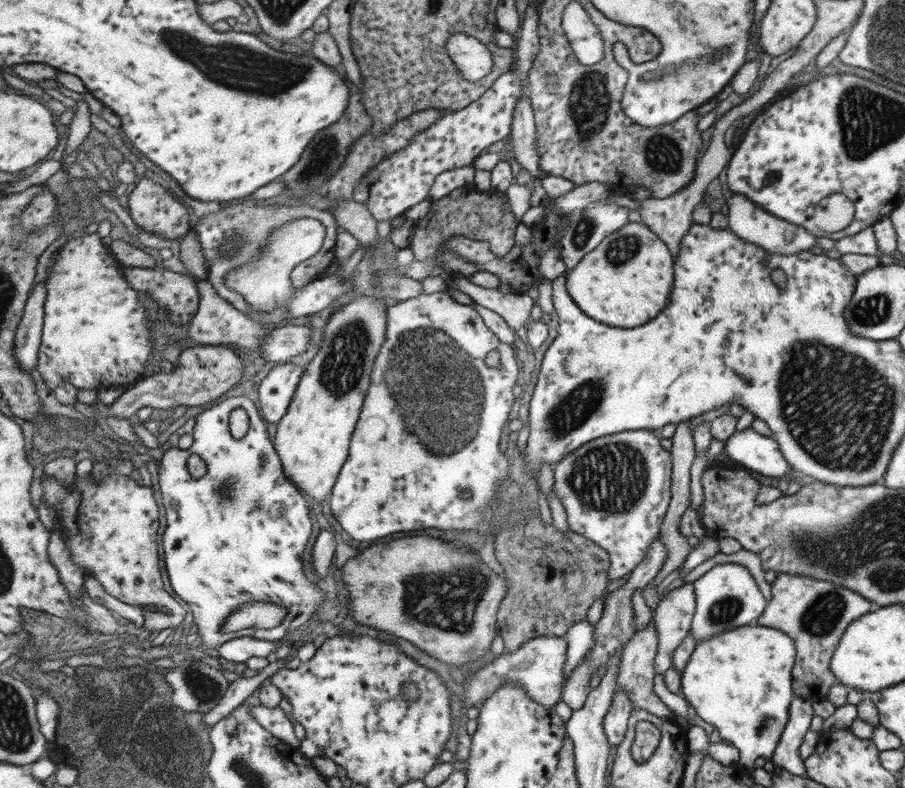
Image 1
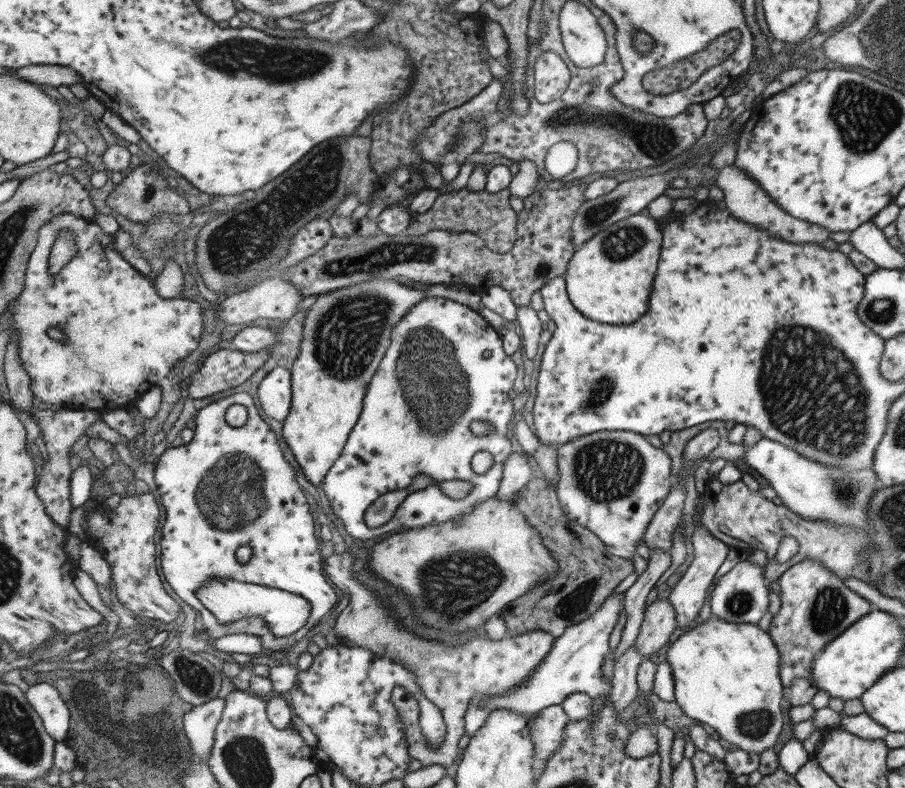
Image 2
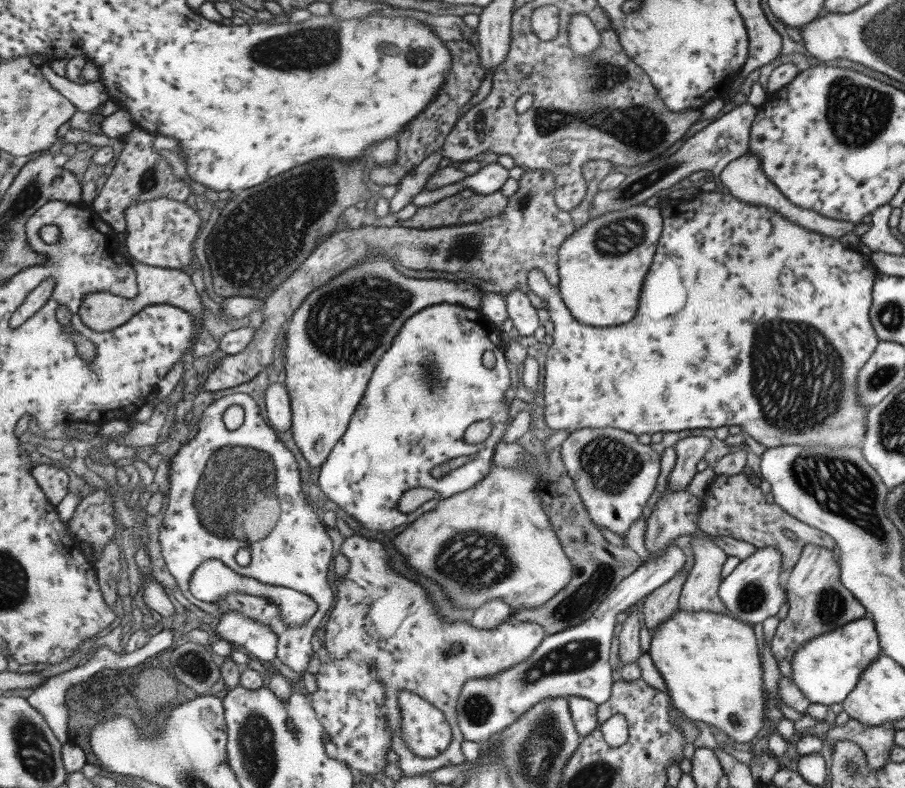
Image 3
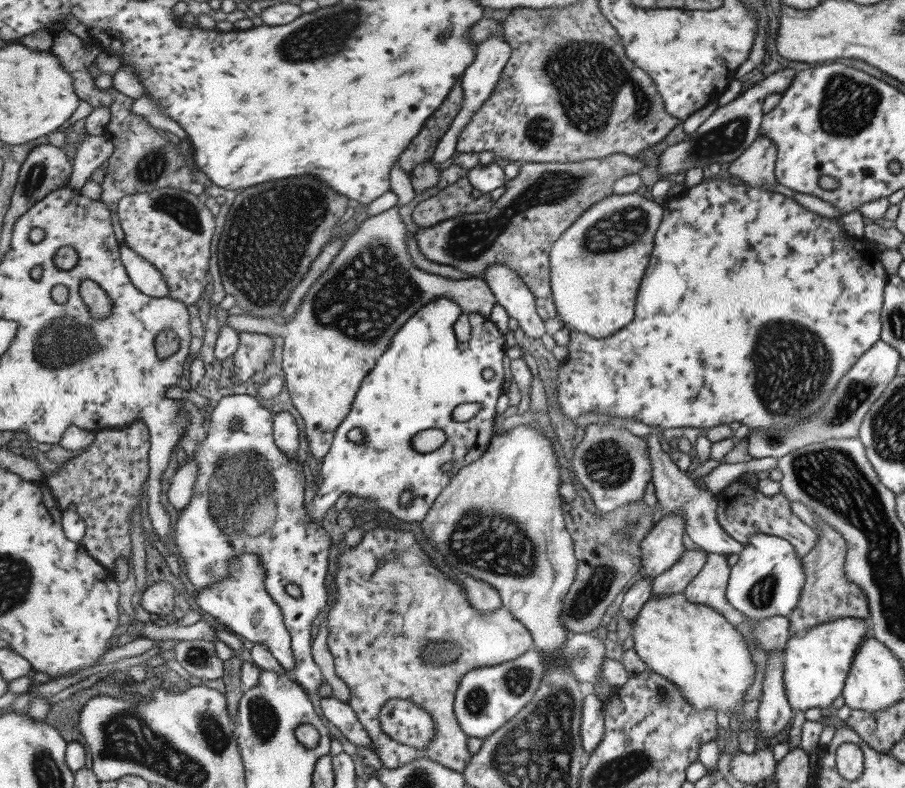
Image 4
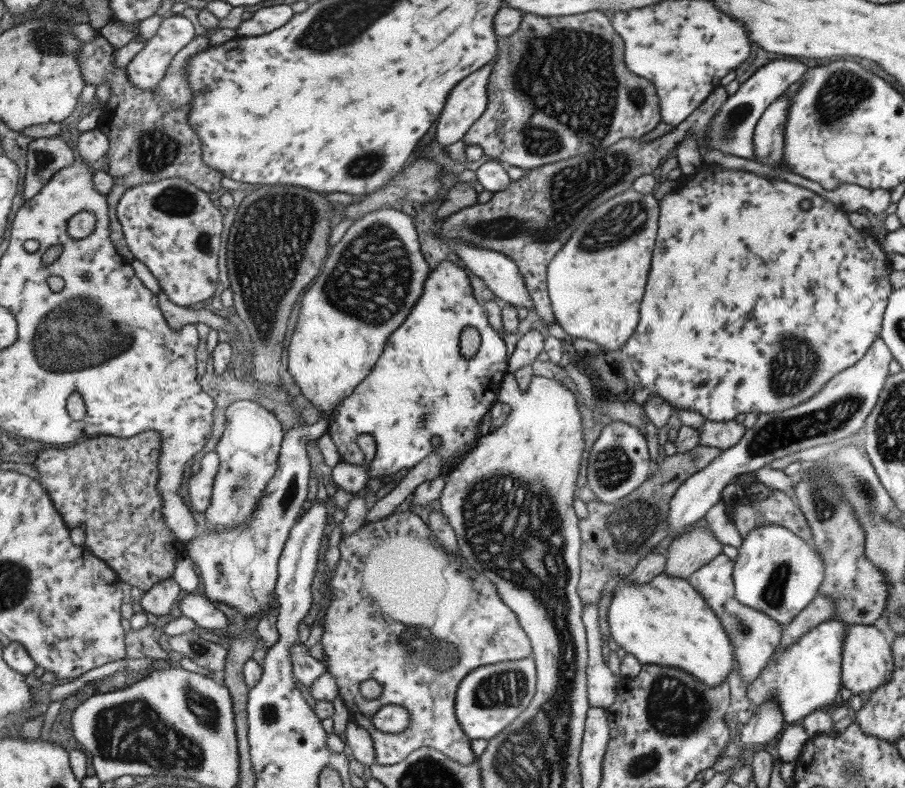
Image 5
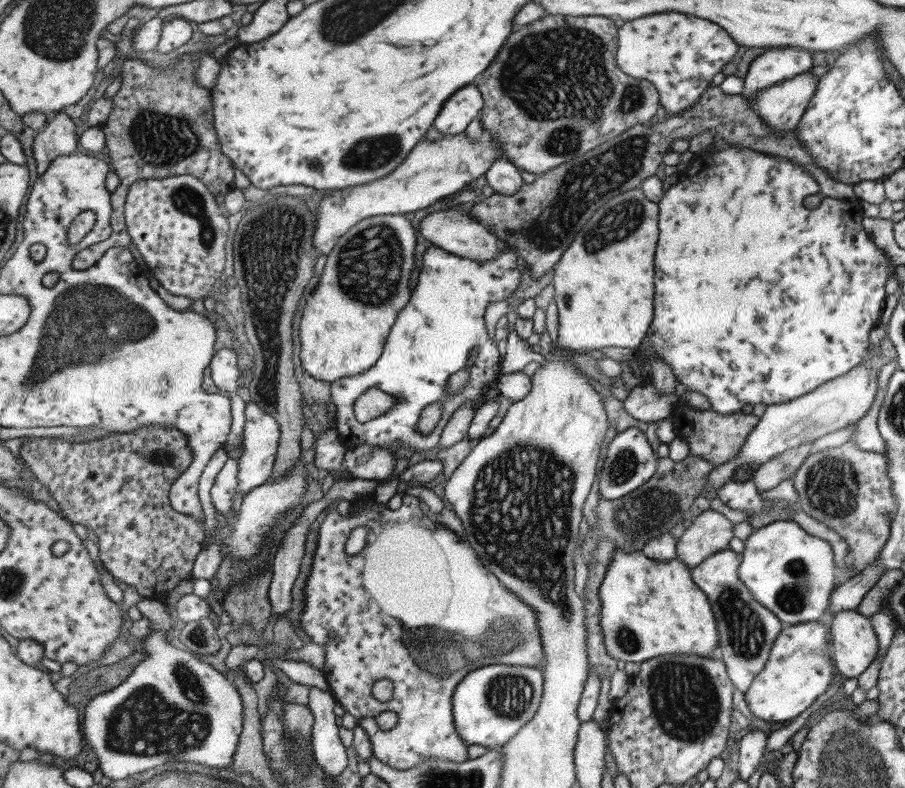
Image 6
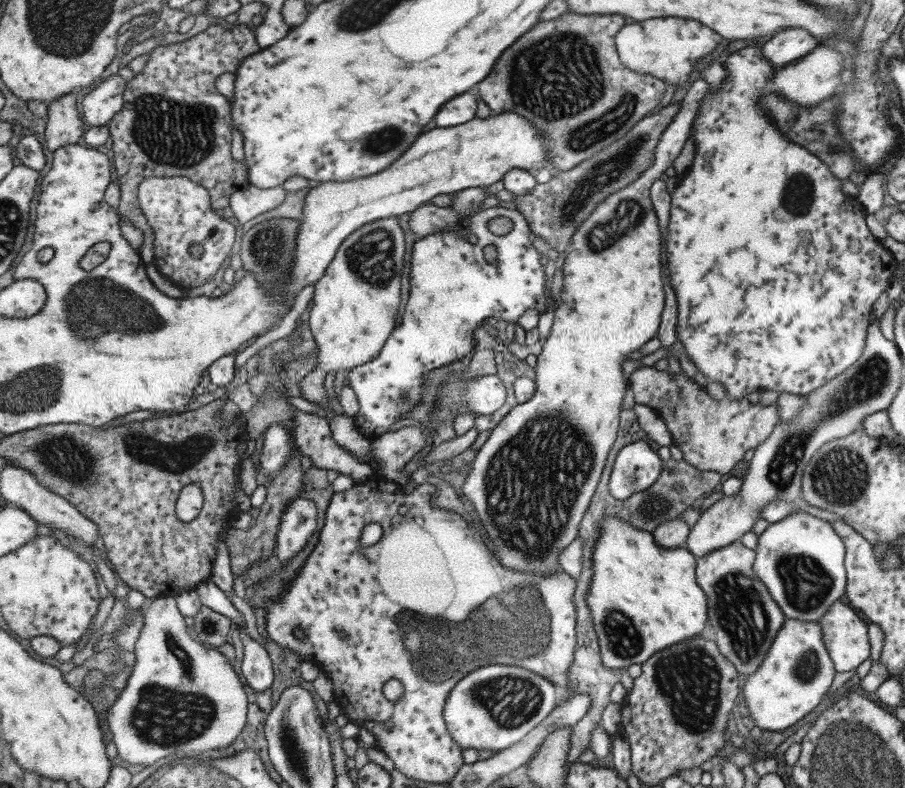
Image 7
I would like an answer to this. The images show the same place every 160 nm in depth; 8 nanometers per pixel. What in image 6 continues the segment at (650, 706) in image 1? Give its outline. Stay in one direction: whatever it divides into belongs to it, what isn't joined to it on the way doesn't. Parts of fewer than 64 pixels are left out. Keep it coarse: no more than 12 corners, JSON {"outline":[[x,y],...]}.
{"outline":[[701,512],[676,539],[675,558],[692,569],[728,548],[732,526]]}

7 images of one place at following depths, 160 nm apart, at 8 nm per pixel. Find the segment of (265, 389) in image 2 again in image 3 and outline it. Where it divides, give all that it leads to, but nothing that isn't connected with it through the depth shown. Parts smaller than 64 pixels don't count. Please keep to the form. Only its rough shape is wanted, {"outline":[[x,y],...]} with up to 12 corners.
{"outline":[[271,383],[264,402],[273,428],[291,430],[286,383]]}

